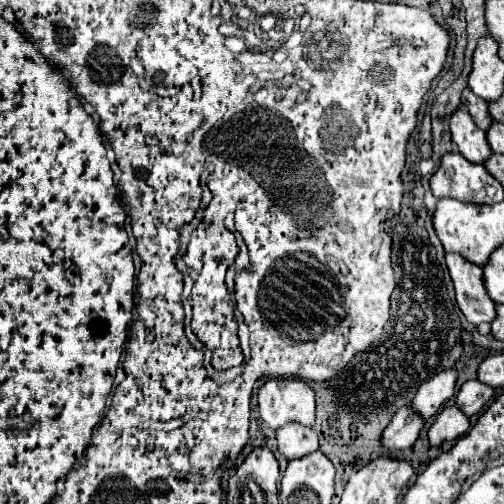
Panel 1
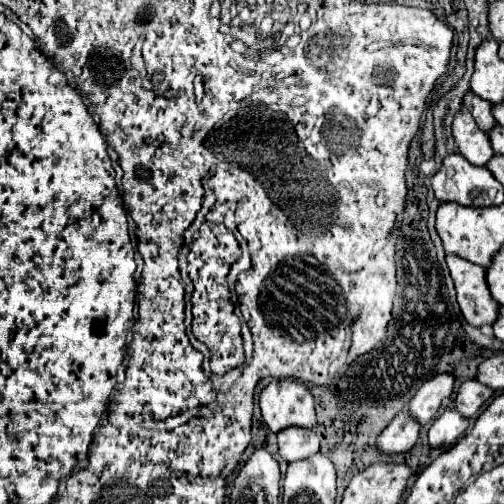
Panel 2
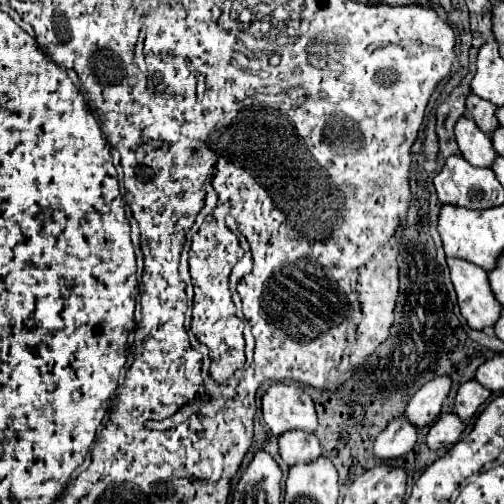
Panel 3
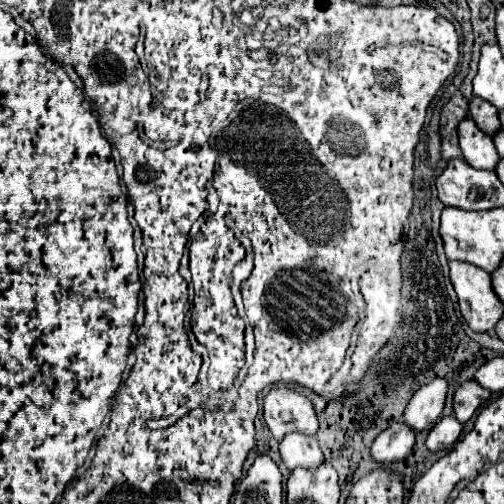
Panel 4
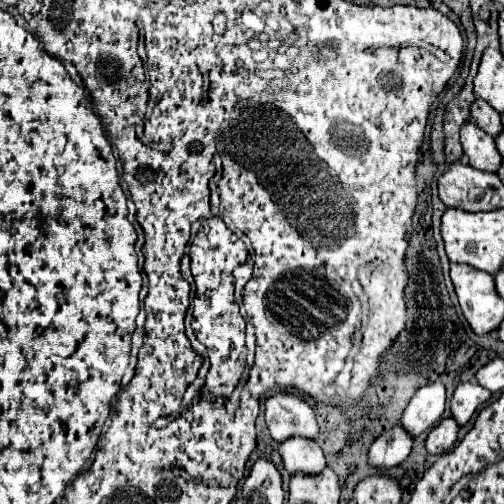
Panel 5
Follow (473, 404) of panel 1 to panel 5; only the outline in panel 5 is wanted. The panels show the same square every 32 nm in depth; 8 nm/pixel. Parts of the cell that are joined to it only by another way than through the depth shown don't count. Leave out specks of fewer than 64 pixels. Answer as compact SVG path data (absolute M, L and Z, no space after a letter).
M466 382L466 384L460 384L456 390L454 390L454 396L450 400L450 410L452 410L452 418L456 420L458 426L464 426L472 414L490 400L490 392L486 388L482 388L480 384L476 382Z

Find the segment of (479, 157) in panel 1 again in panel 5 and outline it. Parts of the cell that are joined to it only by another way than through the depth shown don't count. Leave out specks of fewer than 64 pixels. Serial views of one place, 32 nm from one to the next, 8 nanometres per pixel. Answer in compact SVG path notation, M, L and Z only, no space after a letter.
M470 120L462 126L460 142L472 168L484 170L484 172L498 172L502 164L502 156L500 152L496 152L494 138L490 138L484 130L480 130L476 122Z

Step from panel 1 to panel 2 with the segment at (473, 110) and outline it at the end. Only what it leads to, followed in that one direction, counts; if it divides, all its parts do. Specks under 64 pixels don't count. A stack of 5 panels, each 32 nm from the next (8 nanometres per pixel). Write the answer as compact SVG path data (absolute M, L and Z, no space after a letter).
M466 92L466 96L464 96L464 106L472 112L472 116L474 116L478 128L484 130L486 134L496 126L496 120L494 120L494 116L492 116L492 108L494 108L494 106L492 106L490 102L478 98L478 96L472 94L472 92Z

